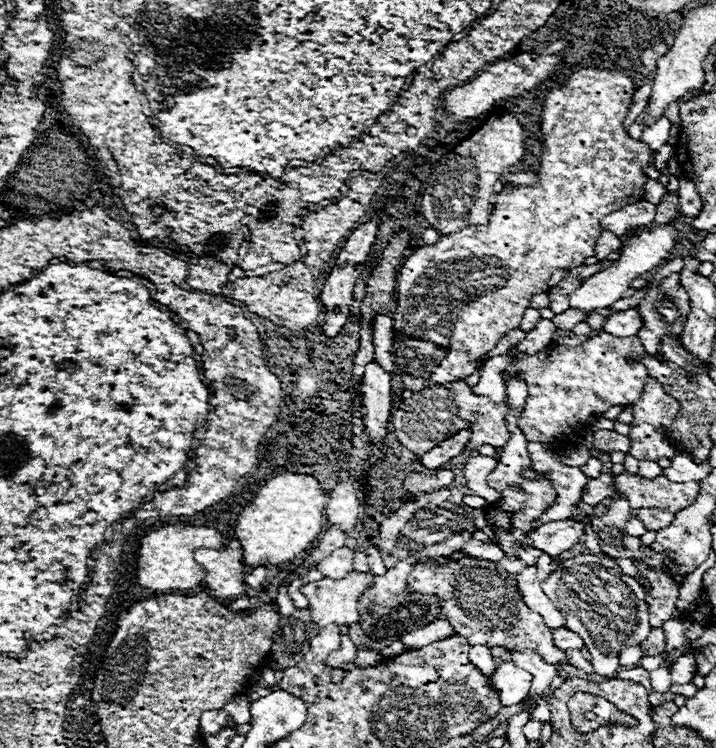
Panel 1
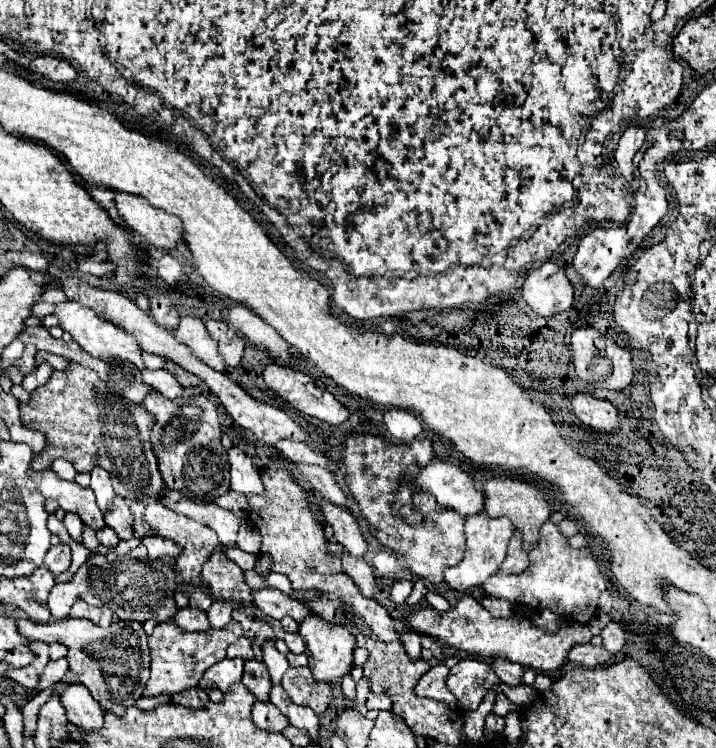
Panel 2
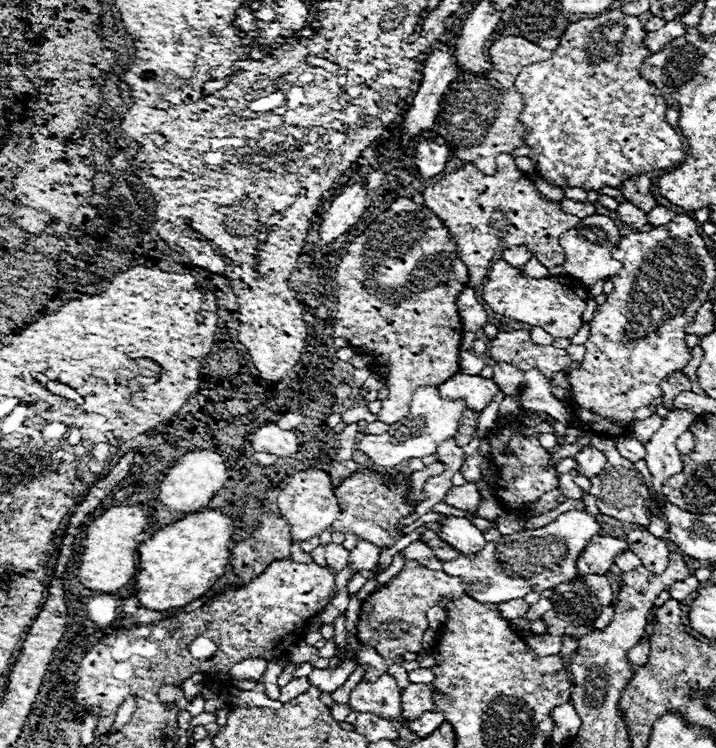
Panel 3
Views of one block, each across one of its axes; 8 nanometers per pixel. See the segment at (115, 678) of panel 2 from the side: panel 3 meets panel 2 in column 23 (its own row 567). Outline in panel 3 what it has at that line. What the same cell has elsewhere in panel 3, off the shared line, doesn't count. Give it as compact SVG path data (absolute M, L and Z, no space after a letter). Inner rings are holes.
M624 550L624 552L620 552L618 556L616 556L616 566L622 570L622 572L630 572L632 568L636 568L636 566L640 566L642 562L640 562L640 558L634 554L634 552L630 552L630 550Z

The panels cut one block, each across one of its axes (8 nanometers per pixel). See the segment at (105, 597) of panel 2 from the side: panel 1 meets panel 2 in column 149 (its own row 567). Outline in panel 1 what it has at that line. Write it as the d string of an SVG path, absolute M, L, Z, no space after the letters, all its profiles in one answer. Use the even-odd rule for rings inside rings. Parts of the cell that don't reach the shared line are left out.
M578 554L562 560L562 564L542 582L546 596L564 614L564 628L582 636L584 648L592 656L592 666L598 676L616 678L618 654L630 646L640 646L648 634L648 604L644 588L626 576L618 564L606 556Z

